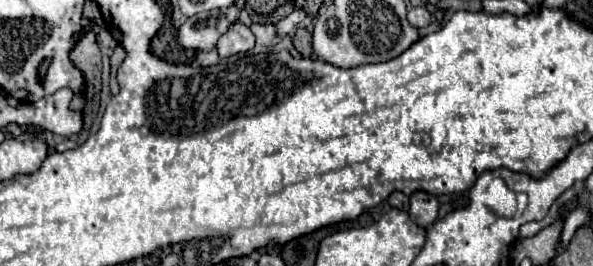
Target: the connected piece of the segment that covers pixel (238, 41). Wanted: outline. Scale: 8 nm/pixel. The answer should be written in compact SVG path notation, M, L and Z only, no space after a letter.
M239 20L235 24L231 24L231 28L219 38L217 42L217 50L219 56L231 56L231 54L241 54L241 52L249 52L255 46L255 36L251 32L249 26L241 24Z

